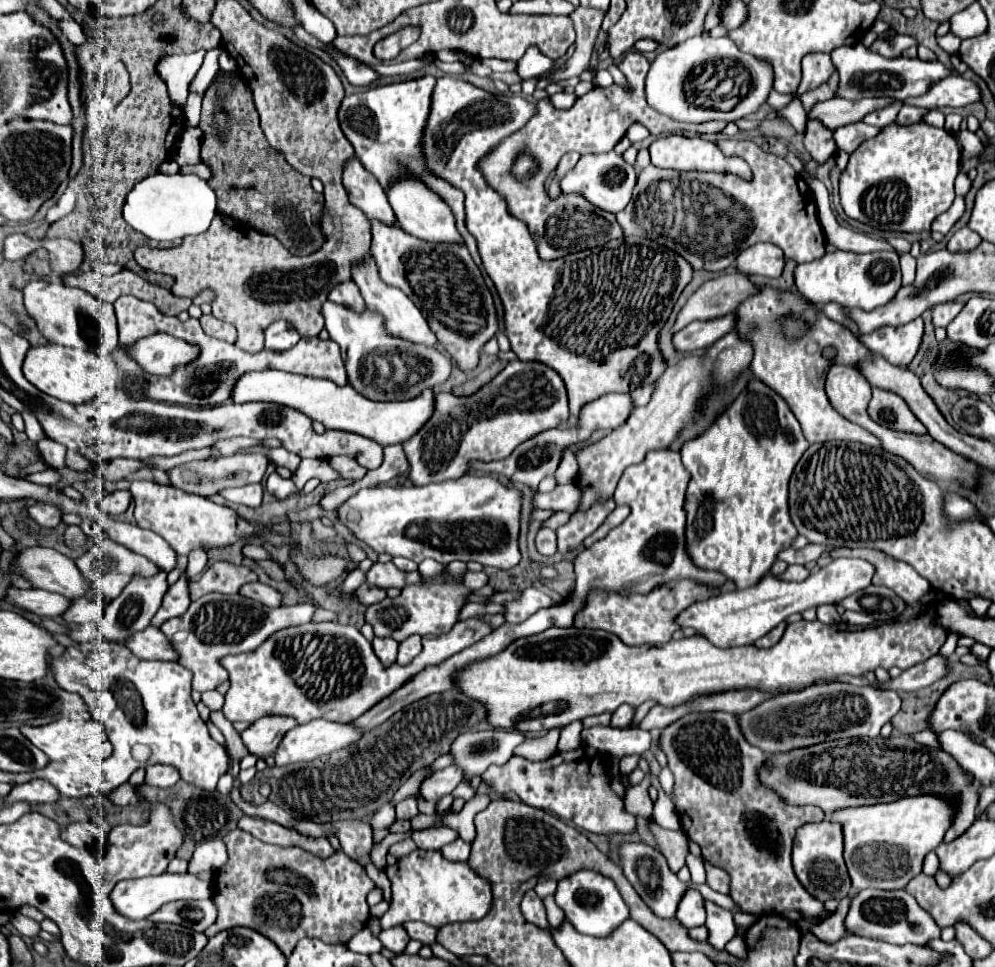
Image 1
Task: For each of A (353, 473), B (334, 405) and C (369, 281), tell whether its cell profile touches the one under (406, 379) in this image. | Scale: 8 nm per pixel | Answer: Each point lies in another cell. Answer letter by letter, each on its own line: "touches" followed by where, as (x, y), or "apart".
A: apart
B: touches (386, 401)
C: touches (395, 334)

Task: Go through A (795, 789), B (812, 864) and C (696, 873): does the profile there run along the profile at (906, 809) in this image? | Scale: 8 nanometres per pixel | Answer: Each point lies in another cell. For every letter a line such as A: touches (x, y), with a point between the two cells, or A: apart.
A: touches (903, 798)
B: touches (843, 852)
C: apart

